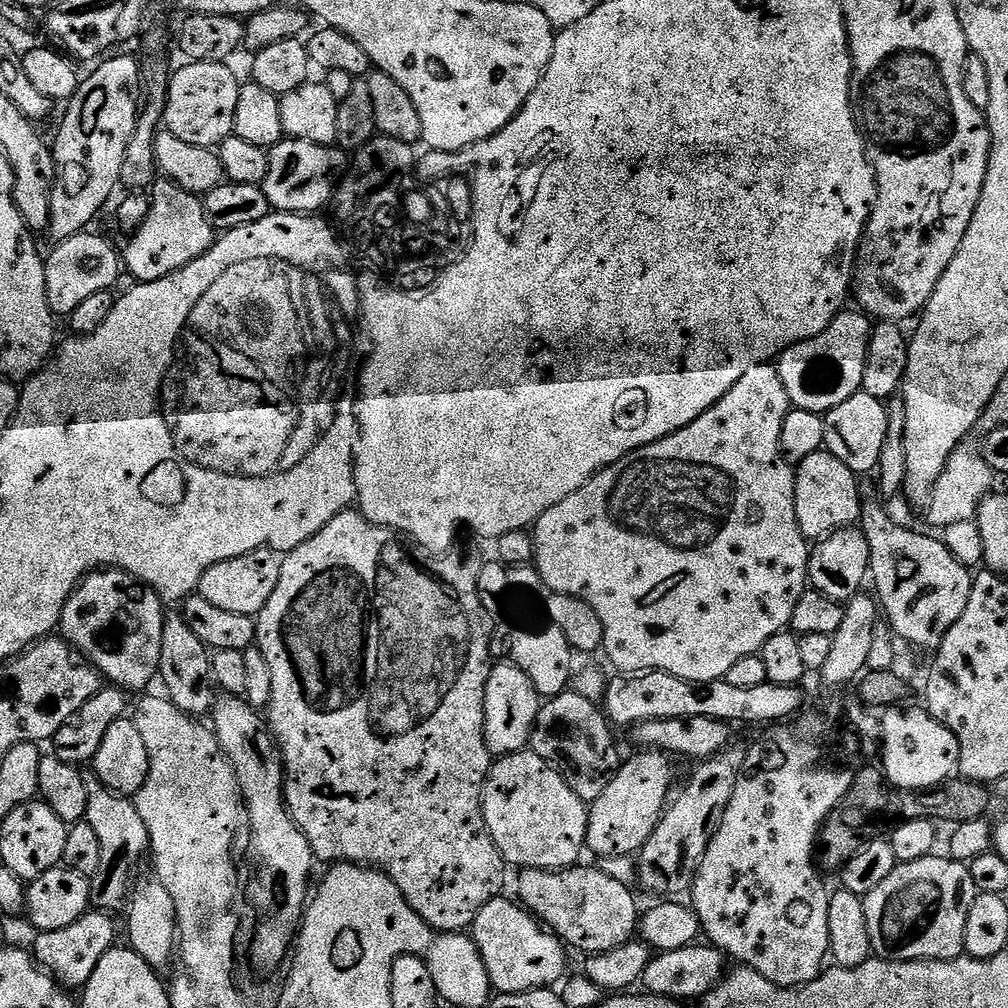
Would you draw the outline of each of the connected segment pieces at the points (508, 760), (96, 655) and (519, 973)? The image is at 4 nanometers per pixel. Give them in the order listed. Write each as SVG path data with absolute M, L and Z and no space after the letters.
M536 752L499 757L488 772L483 801L484 821L505 865L558 872L581 863L580 855L585 855L588 842L588 808Z
M97 570L81 580L79 586L70 594L62 610L58 629L59 635L72 645L73 649L87 663L91 664L109 685L125 693L143 693L160 674L162 658L162 630L164 629L165 605L153 588L148 588L139 580L119 570Z
M504 899L486 902L486 906L478 910L470 929L471 938L478 946L478 954L486 964L486 974L493 989L509 996L533 992L536 988L552 988L556 983L559 985L565 979L564 967L568 964L569 955L560 937L543 927L515 899Z

